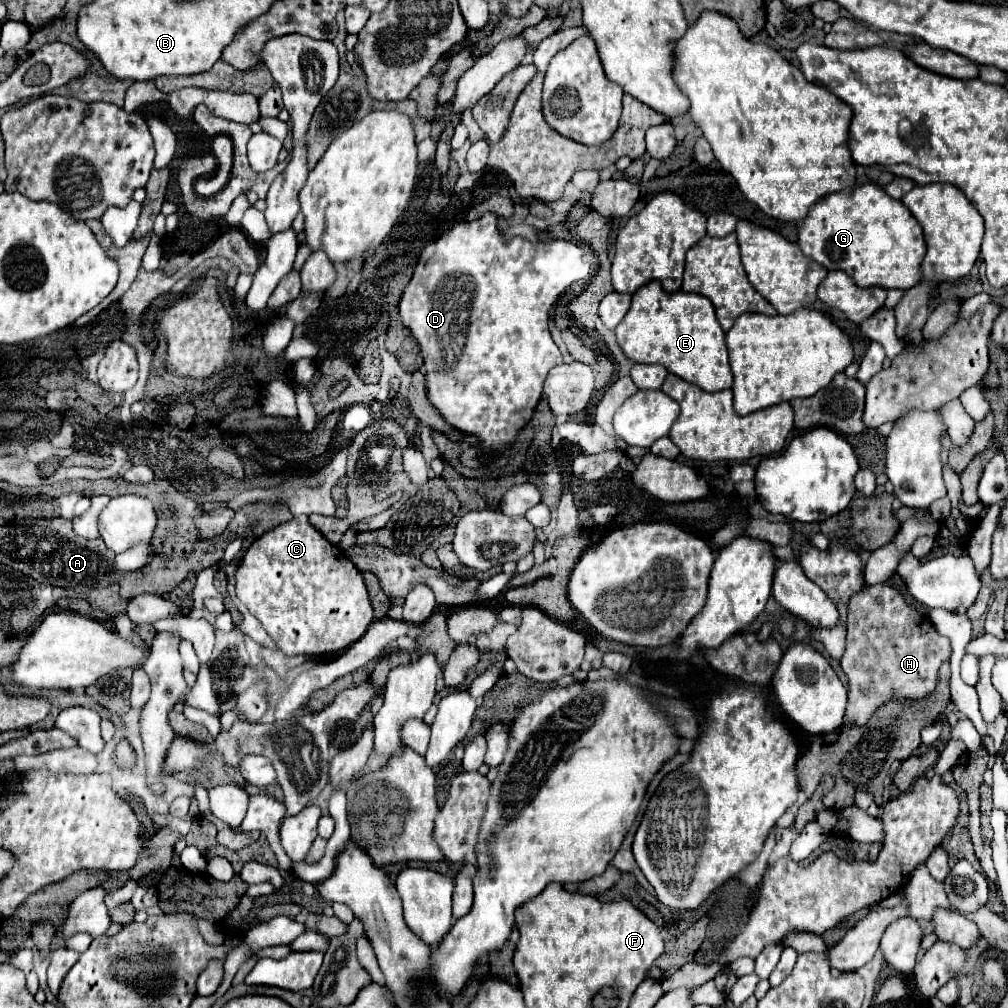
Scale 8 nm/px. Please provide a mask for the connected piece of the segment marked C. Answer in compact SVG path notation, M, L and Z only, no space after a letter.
M297 517L279 527L267 531L251 543L243 555L237 571L237 597L255 615L275 645L287 655L329 655L345 651L355 639L361 639L363 631L373 621L373 609L363 583L361 571L347 559L347 555L329 543L307 517Z

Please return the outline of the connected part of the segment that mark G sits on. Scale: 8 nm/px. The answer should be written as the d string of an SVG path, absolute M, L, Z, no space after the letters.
M865 183L847 191L831 193L813 205L813 211L799 225L801 251L821 263L827 271L845 271L859 287L909 289L921 279L921 261L925 257L923 229L911 211L897 199L891 199L879 185Z

